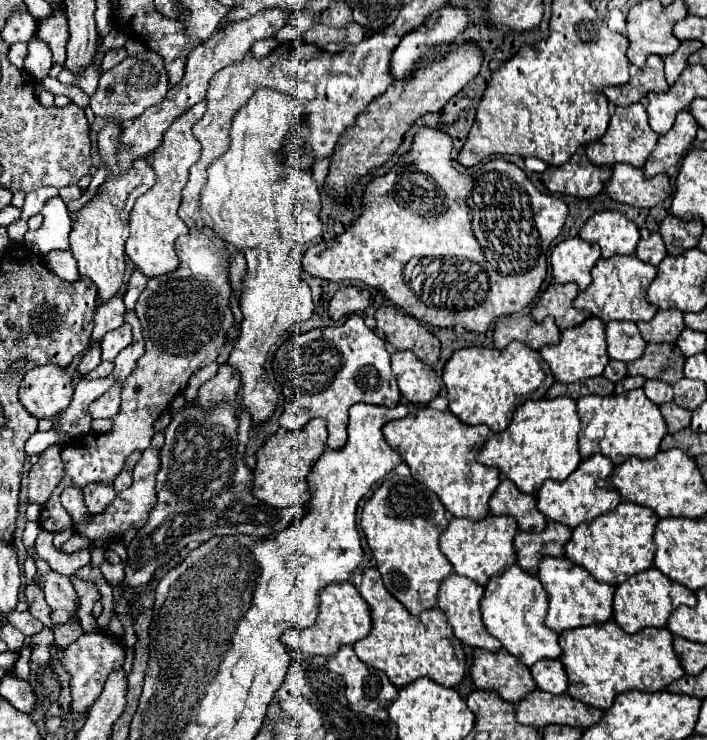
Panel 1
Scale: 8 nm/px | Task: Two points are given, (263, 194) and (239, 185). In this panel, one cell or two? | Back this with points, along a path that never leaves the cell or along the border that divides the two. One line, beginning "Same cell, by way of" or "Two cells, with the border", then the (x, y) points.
Same cell, by way of (253, 187)

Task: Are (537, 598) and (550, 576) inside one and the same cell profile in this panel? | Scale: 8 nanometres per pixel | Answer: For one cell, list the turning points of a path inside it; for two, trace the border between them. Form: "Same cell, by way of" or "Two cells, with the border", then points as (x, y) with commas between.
Two cells, with the border (537, 575), (548, 592), (549, 607), (547, 610), (545, 620), (546, 625), (550, 629), (553, 629), (554, 631), (557, 631), (560, 634)

